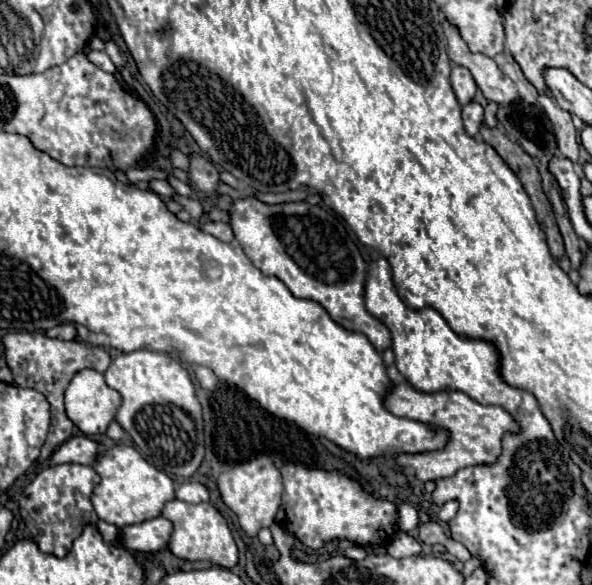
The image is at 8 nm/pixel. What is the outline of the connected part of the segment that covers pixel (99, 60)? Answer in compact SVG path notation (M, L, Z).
M89 50L89 52L87 52L87 58L89 58L95 66L99 66L101 70L105 70L105 72L111 72L111 74L117 72L115 64L111 62L111 58L109 58L103 50Z

